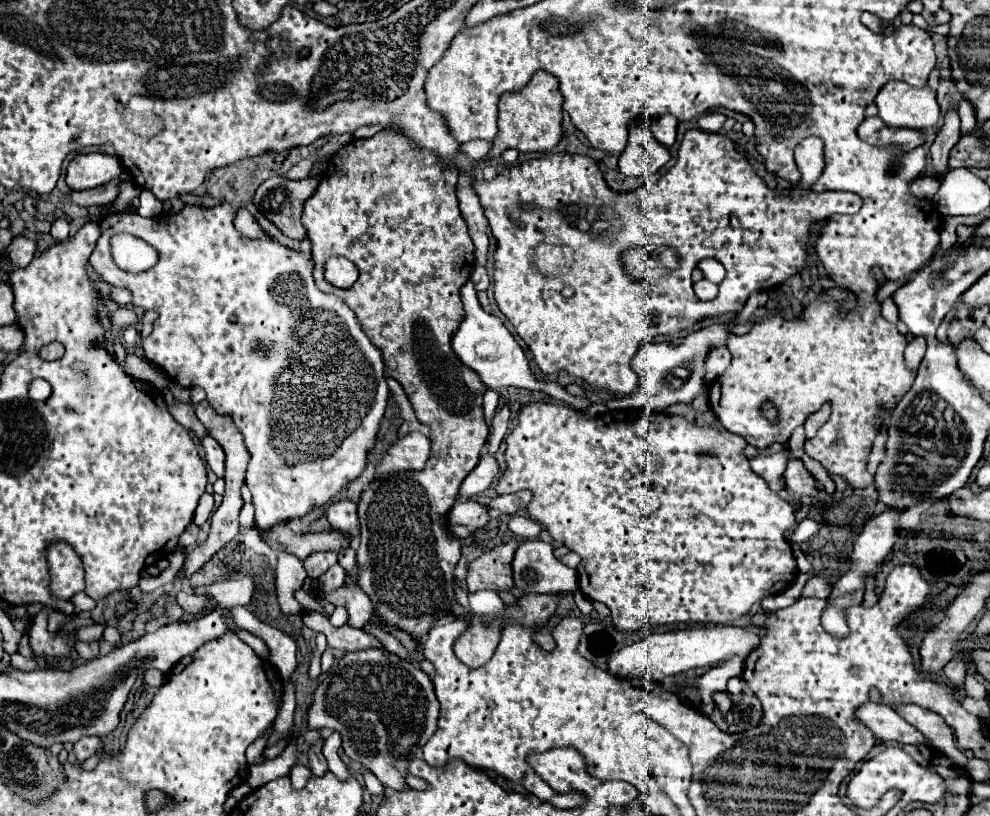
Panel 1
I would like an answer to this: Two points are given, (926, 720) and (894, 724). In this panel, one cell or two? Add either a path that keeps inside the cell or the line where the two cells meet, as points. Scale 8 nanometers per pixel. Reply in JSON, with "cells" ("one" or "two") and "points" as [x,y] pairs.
{"cells":"two","points":[[893,706],[910,725],[913,725],[918,731],[927,736],[931,741],[931,746]]}

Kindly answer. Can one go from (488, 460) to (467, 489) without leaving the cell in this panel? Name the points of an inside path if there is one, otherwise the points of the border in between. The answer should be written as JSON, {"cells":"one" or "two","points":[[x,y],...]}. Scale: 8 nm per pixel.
{"cells":"one","points":[[484,482]]}

